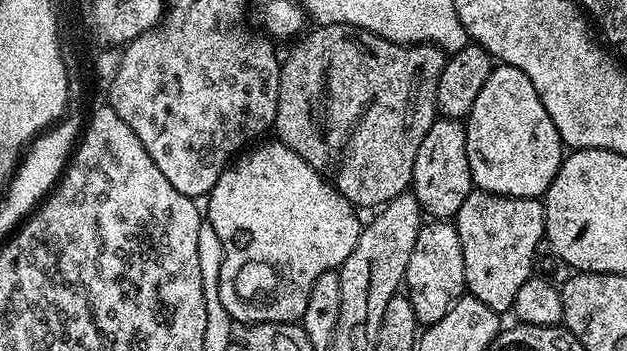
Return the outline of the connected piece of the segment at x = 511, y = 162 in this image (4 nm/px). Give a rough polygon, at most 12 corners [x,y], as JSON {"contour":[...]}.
{"contour":[[498,63],[464,125],[480,191],[544,197],[563,145],[523,70]]}

